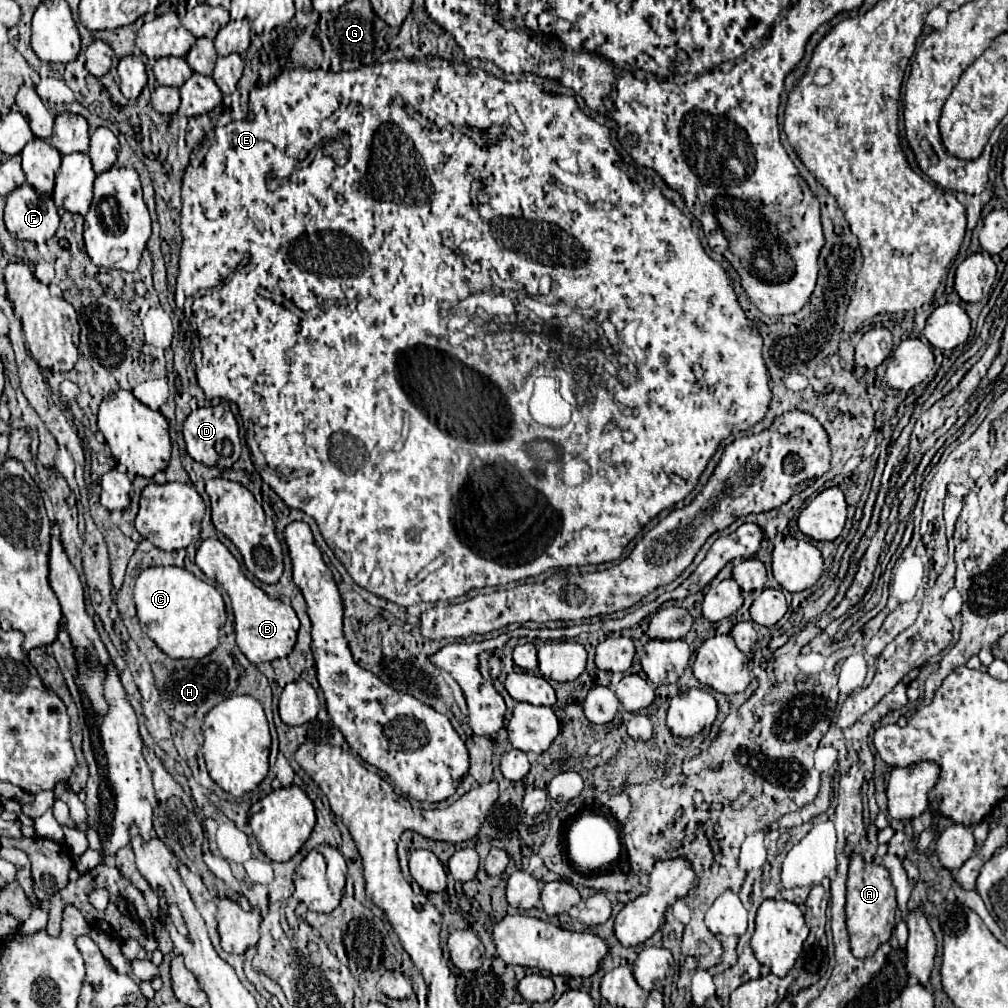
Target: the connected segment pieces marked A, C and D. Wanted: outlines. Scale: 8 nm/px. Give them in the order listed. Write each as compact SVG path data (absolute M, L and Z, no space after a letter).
M853 854L849 864L849 880L847 880L847 930L851 952L855 958L869 958L883 942L887 942L895 928L895 888L889 878L889 872L879 862L867 864L863 856Z
M155 566L155 568L143 570L135 582L133 602L137 608L137 618L141 622L141 630L171 658L203 658L219 644L219 632L225 624L223 598L215 590L215 586L195 578L185 568Z
M217 404L217 406L193 410L183 422L183 436L187 442L189 456L197 462L203 462L205 466L215 466L215 468L225 470L225 468L231 468L239 460L239 454L241 454L239 424L229 404Z

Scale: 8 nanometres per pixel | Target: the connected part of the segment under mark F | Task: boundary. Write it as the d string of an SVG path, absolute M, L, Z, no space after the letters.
M25 184L7 196L5 226L19 240L41 244L55 234L59 214L49 196L43 196Z

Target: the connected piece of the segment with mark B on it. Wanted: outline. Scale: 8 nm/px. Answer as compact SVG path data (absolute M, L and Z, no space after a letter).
M209 538L197 548L195 562L203 570L205 576L215 578L227 590L227 594L231 598L233 612L235 612L237 646L241 648L241 652L253 664L269 662L275 658L285 658L297 640L299 618L297 618L295 610L289 604L283 604L281 600L269 598L259 586L255 586L249 578L245 578L235 556L217 538Z

